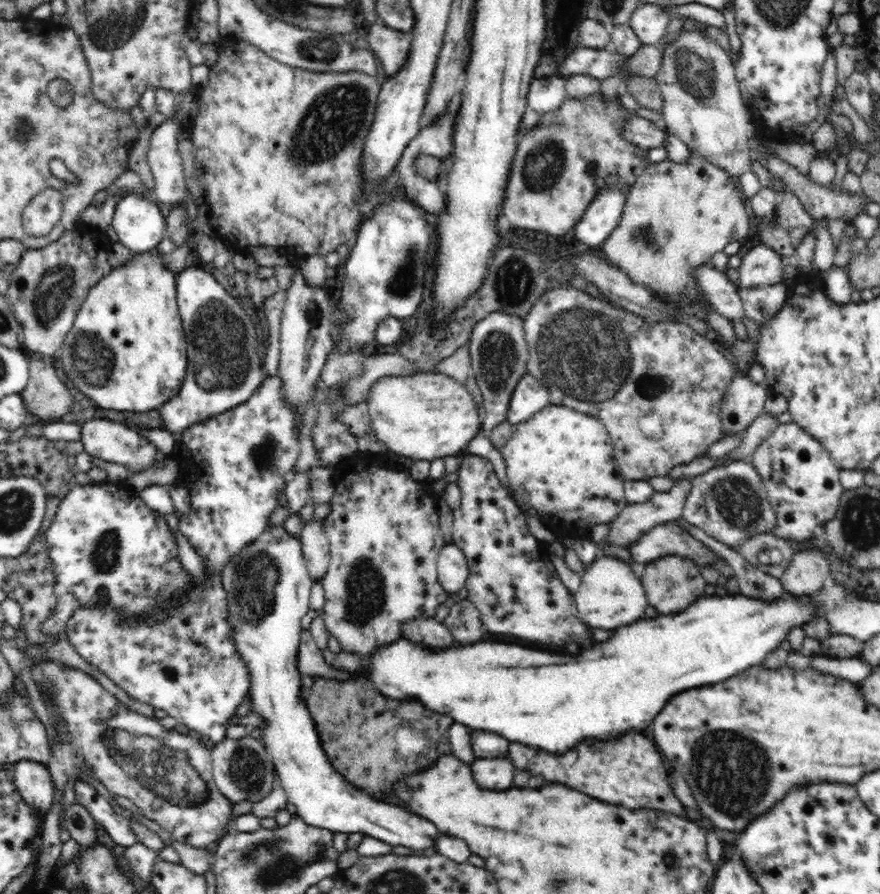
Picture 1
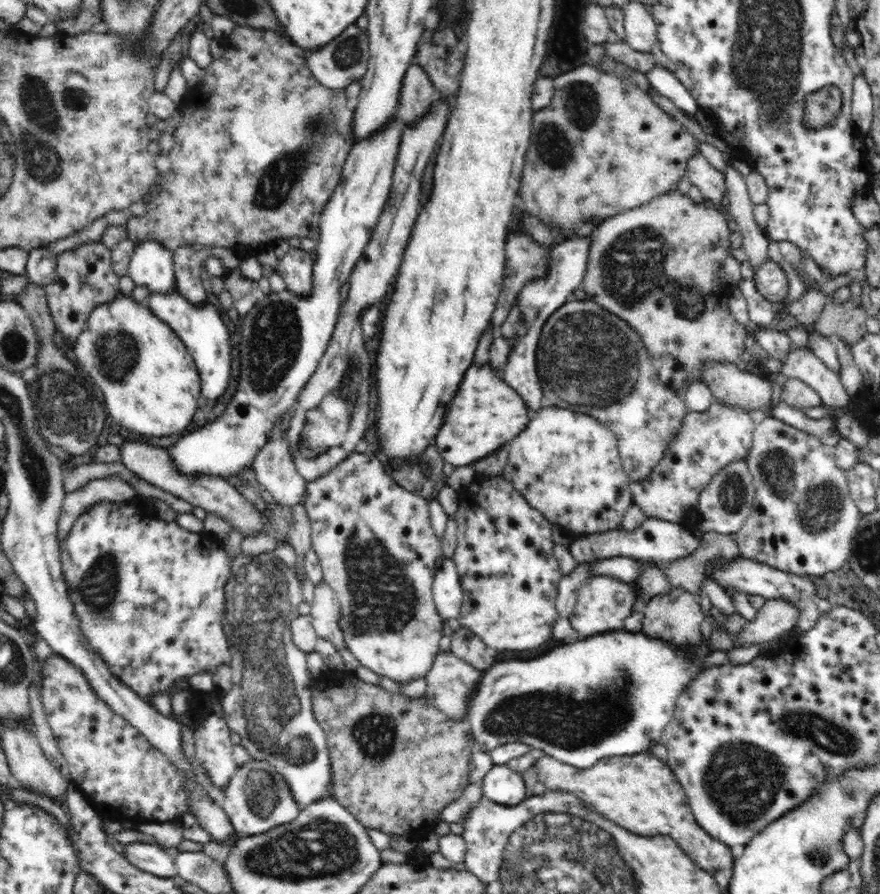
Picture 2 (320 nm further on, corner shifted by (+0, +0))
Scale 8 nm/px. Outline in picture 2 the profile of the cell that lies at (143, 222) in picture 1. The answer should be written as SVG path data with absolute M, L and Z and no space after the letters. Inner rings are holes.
M142 240L136 244L130 257L127 274L134 281L135 286L144 286L154 294L170 294L176 289L172 252L156 240Z

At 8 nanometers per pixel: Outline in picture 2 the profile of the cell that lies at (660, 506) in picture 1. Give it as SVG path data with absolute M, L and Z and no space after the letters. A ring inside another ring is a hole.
M588 562L588 564L576 564L576 568L570 574L563 575L558 584L556 612L559 618L570 619L577 601L578 590L580 585L588 577L592 576L591 568L596 562Z

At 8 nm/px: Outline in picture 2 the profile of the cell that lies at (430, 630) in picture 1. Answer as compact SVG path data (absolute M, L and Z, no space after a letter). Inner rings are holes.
M439 650L425 676L426 695L438 710L454 721L465 720L468 700L476 692L481 674L482 671L451 651Z

